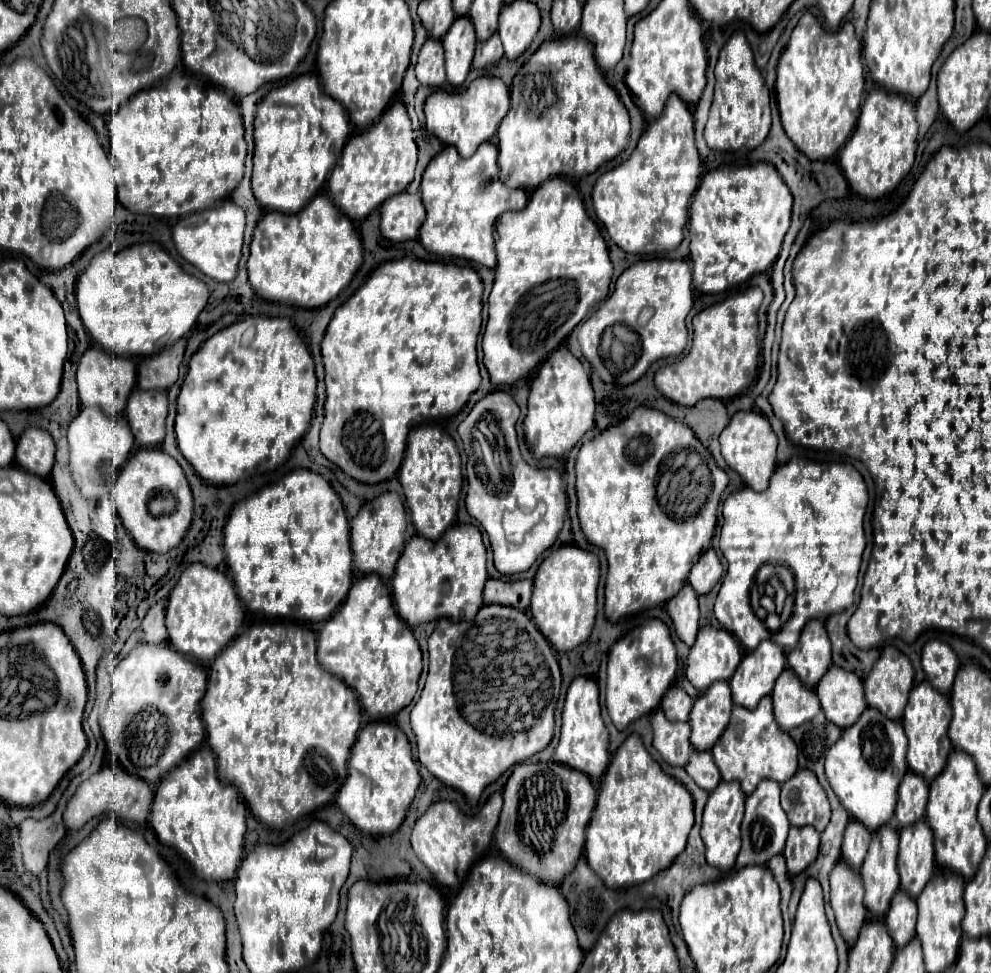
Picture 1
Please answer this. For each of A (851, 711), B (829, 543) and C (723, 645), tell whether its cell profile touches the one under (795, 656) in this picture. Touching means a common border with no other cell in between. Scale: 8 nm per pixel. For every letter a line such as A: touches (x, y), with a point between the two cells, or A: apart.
A: touches (822, 676)
B: touches (803, 628)
C: apart

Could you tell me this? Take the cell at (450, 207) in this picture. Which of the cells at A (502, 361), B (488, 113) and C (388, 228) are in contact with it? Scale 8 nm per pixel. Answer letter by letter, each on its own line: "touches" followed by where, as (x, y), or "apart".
A: touches (496, 221)
B: touches (469, 156)
C: touches (425, 214)

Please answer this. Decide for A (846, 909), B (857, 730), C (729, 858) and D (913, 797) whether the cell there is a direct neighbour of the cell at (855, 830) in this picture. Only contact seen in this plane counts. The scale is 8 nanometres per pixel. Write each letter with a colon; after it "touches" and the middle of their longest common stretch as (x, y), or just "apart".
A: touches (849, 865)
B: touches (862, 824)
C: apart
D: apart

